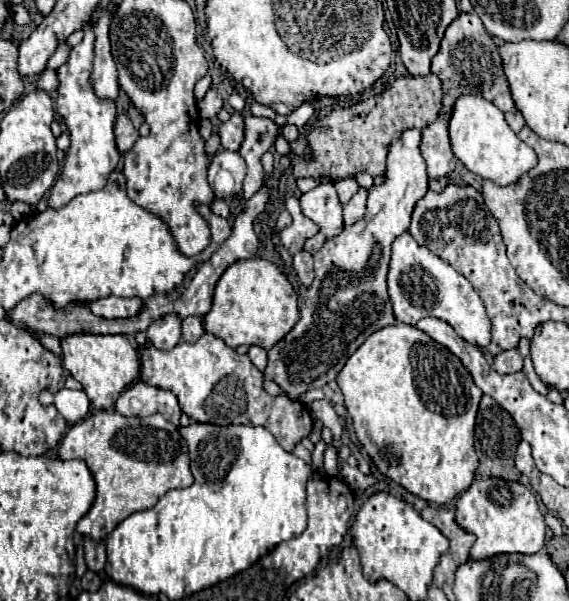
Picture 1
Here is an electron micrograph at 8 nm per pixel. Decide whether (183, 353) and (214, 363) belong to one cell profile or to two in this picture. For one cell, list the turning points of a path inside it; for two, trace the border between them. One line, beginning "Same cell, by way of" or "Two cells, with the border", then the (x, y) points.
Same cell, by way of (191, 370)

